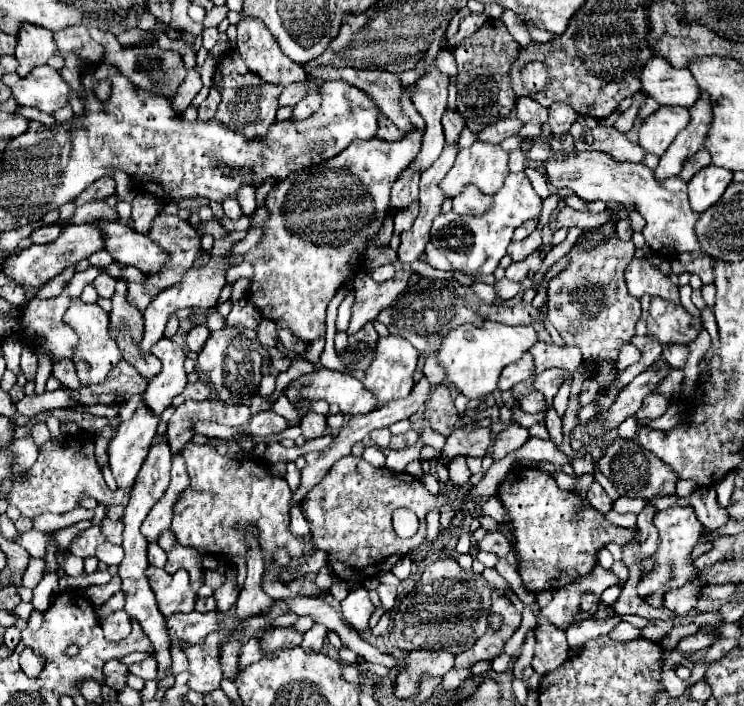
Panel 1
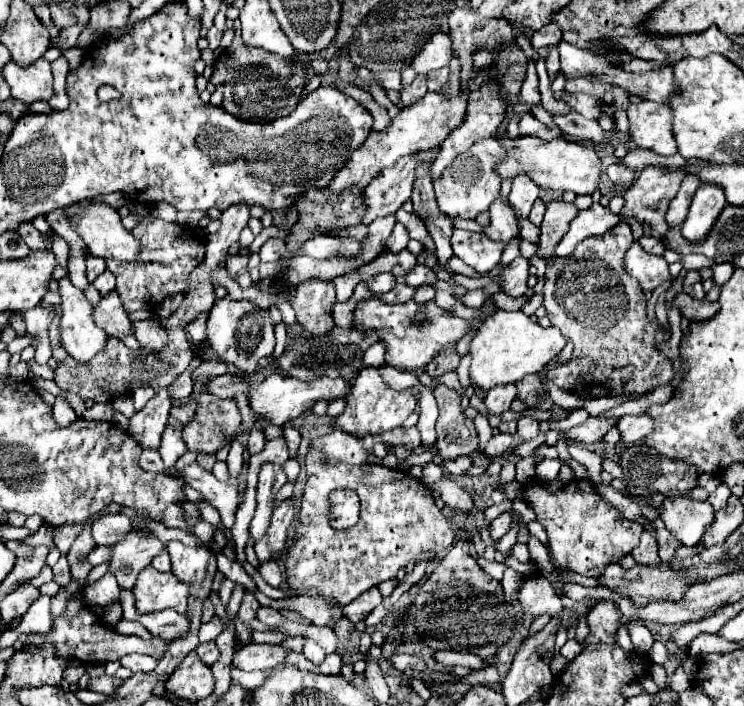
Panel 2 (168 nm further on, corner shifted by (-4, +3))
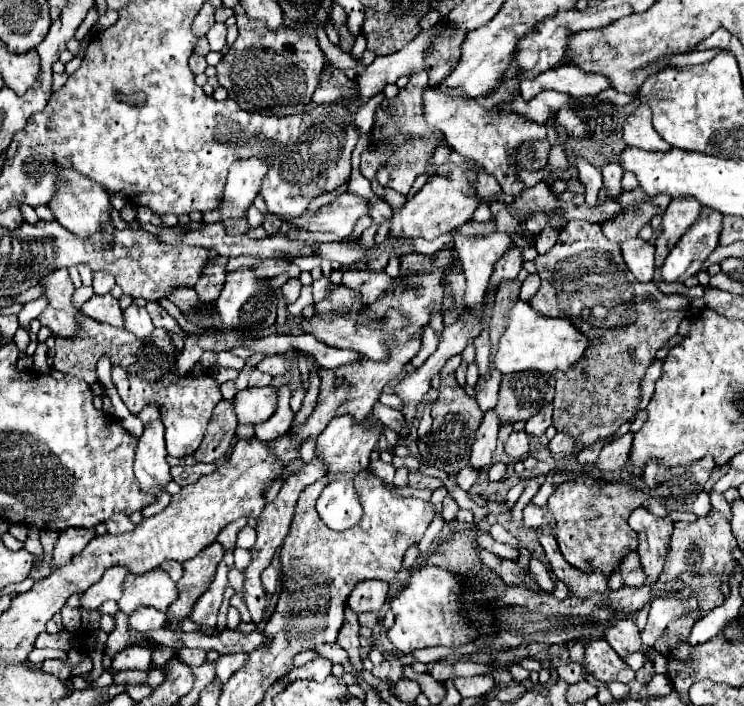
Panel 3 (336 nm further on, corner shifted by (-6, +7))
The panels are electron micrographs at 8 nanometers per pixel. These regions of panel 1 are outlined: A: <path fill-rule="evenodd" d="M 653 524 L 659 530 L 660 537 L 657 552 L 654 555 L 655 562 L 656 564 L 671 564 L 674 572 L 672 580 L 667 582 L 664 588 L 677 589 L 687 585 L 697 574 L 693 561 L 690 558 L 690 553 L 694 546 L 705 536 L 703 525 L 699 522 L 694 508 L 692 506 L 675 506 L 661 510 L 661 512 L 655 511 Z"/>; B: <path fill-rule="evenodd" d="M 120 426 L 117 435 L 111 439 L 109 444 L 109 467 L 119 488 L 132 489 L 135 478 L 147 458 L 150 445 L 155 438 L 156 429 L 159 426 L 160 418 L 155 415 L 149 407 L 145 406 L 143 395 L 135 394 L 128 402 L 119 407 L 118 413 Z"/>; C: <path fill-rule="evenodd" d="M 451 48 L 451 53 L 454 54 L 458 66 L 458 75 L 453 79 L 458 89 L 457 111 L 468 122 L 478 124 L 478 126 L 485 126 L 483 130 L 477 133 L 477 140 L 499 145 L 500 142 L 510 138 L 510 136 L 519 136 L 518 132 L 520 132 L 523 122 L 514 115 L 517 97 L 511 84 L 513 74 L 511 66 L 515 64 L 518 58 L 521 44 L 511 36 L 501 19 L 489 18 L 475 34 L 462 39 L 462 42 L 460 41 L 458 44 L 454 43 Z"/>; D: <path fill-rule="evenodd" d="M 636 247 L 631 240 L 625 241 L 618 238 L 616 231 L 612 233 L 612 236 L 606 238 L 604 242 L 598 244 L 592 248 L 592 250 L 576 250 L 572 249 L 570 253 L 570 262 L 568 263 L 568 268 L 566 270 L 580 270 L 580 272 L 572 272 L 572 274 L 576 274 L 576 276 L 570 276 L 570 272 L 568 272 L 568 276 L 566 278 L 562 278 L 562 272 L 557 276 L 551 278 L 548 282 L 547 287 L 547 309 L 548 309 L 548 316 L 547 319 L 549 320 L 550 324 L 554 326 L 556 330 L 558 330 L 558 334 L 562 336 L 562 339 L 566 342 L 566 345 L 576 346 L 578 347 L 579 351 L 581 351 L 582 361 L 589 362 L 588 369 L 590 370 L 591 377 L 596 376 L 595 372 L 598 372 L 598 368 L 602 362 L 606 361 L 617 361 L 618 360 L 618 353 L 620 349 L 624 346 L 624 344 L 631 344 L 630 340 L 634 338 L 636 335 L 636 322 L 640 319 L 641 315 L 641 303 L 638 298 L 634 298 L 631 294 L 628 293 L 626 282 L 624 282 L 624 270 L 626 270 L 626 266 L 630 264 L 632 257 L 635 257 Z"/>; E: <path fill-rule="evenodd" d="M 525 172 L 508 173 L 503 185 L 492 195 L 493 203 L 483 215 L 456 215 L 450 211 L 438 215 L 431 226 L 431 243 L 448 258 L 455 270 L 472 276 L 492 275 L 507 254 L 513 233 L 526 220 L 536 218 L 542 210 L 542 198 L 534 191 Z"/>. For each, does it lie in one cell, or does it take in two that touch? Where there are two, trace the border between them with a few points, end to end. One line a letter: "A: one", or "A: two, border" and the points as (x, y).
A: one
B: two, border (142, 399), (132, 416), (127, 420), (120, 421)
C: two, border (513, 114), (501, 117), (485, 127)
D: one
E: one

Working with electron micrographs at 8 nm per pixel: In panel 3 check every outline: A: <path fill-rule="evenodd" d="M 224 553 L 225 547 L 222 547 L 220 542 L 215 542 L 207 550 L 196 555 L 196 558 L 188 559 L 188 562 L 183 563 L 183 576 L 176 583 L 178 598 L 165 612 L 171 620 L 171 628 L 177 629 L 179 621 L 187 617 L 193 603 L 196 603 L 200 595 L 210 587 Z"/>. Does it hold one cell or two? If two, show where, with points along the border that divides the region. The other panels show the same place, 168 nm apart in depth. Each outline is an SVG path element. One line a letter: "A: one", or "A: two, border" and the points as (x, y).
A: one

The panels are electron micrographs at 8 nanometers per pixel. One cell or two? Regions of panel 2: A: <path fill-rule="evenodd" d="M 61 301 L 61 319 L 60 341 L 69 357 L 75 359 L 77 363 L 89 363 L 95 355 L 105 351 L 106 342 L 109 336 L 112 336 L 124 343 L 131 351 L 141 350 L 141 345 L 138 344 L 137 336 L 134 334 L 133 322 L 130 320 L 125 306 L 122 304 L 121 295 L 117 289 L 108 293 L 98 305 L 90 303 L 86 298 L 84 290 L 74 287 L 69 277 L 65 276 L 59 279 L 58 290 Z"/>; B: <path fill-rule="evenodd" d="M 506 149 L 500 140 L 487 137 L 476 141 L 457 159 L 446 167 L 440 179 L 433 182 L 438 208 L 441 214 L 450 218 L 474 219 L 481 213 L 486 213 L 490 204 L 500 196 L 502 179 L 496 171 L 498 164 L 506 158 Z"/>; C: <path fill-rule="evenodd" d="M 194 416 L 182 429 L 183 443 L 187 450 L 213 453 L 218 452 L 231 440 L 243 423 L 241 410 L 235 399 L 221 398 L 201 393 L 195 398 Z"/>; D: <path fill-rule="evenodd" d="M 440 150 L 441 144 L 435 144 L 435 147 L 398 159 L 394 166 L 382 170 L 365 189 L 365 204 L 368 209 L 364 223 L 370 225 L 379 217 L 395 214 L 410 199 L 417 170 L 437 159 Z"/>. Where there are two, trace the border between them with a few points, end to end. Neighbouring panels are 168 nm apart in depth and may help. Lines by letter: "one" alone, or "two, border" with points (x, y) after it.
A: two, border (95, 306), (92, 318), (109, 335)
B: one
C: one
D: one

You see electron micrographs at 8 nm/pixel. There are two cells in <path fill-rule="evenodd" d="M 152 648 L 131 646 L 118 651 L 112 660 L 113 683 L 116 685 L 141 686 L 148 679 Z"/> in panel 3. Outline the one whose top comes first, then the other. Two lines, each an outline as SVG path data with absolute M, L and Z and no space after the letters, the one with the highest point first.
M131 646L118 651L112 660L112 668L115 671L149 670L151 664L152 648Z
M127 670L127 671L115 671L113 674L113 683L116 685L125 685L130 687L130 685L141 686L145 684L148 679L149 670Z

